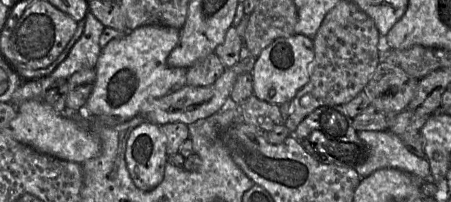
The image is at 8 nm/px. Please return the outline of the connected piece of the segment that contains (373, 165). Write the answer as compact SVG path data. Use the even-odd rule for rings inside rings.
M357 131L358 137L369 148L369 157L354 170L362 179L384 168L396 168L410 176L430 179L431 170L427 159L411 153L400 136L390 131Z

